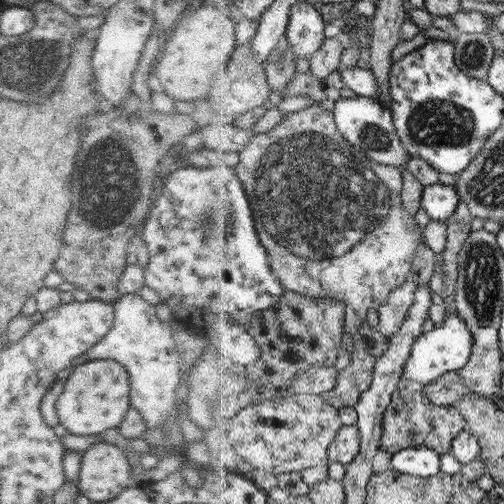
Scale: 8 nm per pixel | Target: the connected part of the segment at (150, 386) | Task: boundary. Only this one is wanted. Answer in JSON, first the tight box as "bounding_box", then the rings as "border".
{"bounding_box":[70,292,183,428],"border":[[[138,292],[124,294],[114,304],[112,328],[82,357],[72,359],[70,365],[73,368],[94,359],[114,359],[123,364],[129,374],[129,404],[144,416],[146,428],[154,428],[183,409],[176,400],[175,393],[182,371],[181,356],[166,323],[156,317],[154,306],[145,302]]]}

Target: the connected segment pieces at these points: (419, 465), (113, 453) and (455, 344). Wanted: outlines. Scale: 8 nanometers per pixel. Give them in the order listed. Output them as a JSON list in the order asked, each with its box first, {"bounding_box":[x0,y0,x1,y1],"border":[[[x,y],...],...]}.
[{"bounding_box":[392,447,443,477],"border":[[[410,447],[392,456],[393,466],[407,475],[436,477],[443,471],[442,457],[428,447]]]},{"bounding_box":[79,443,132,502],"border":[[[94,443],[82,455],[79,492],[92,502],[116,498],[132,483],[128,453],[112,443]]]},{"bounding_box":[404,312,475,385],"border":[[[454,312],[452,316],[447,318],[446,324],[441,327],[436,326],[432,332],[423,334],[415,343],[410,360],[406,362],[404,375],[406,375],[407,380],[429,385],[442,375],[452,371],[461,371],[467,366],[468,359],[473,355],[475,338],[473,338],[473,334],[464,320],[465,318],[458,312]]]}]

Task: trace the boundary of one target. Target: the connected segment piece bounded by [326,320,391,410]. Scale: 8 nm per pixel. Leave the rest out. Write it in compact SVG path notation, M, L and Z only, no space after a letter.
M365 320L360 323L351 364L339 373L336 388L326 395L331 404L340 410L357 407L361 396L372 387L378 361L391 344L391 339L381 331L372 330Z

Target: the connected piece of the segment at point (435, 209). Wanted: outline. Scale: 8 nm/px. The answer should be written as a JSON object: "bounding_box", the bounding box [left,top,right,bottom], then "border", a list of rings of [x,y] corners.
{"bounding_box":[422,182,462,222],"border":[[[440,182],[424,188],[422,207],[432,220],[447,222],[458,212],[458,206],[462,200],[456,186]]]}

